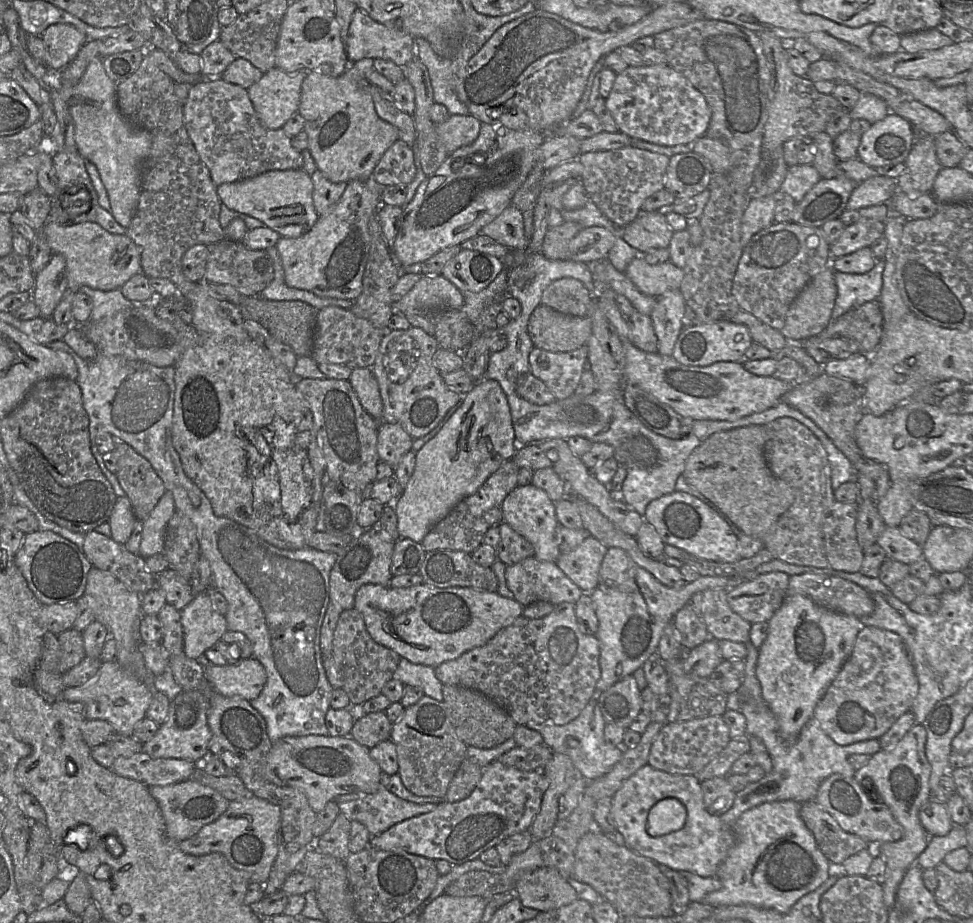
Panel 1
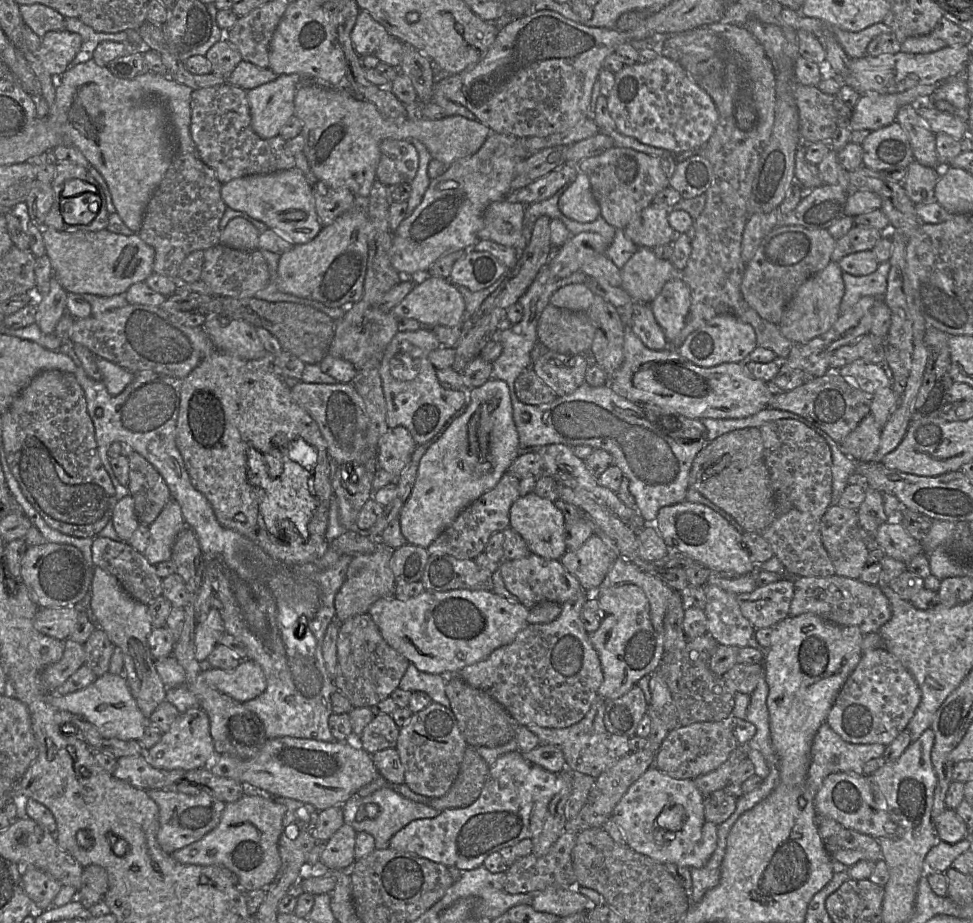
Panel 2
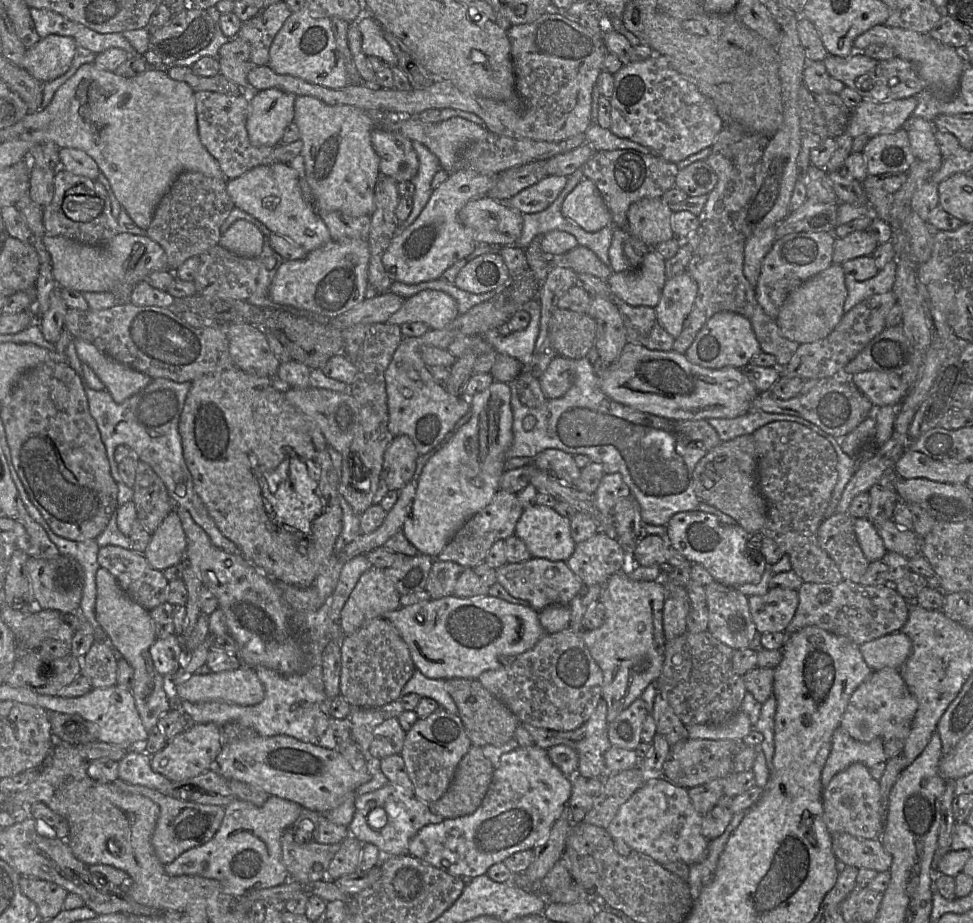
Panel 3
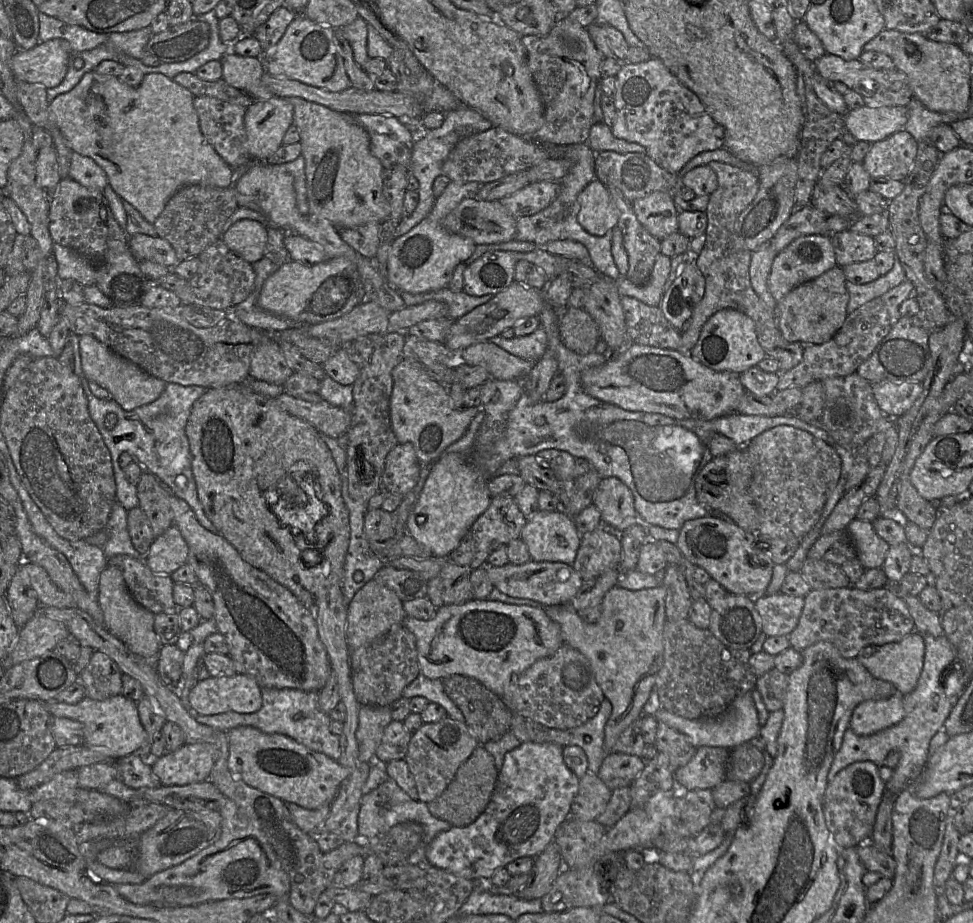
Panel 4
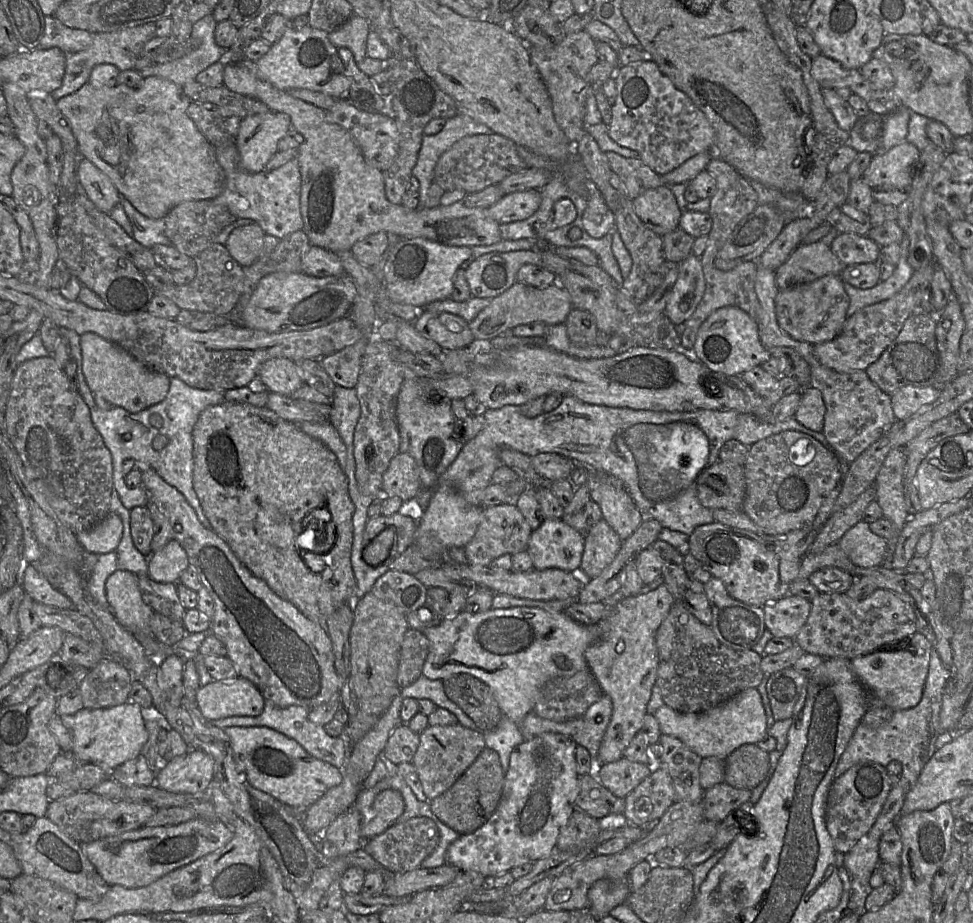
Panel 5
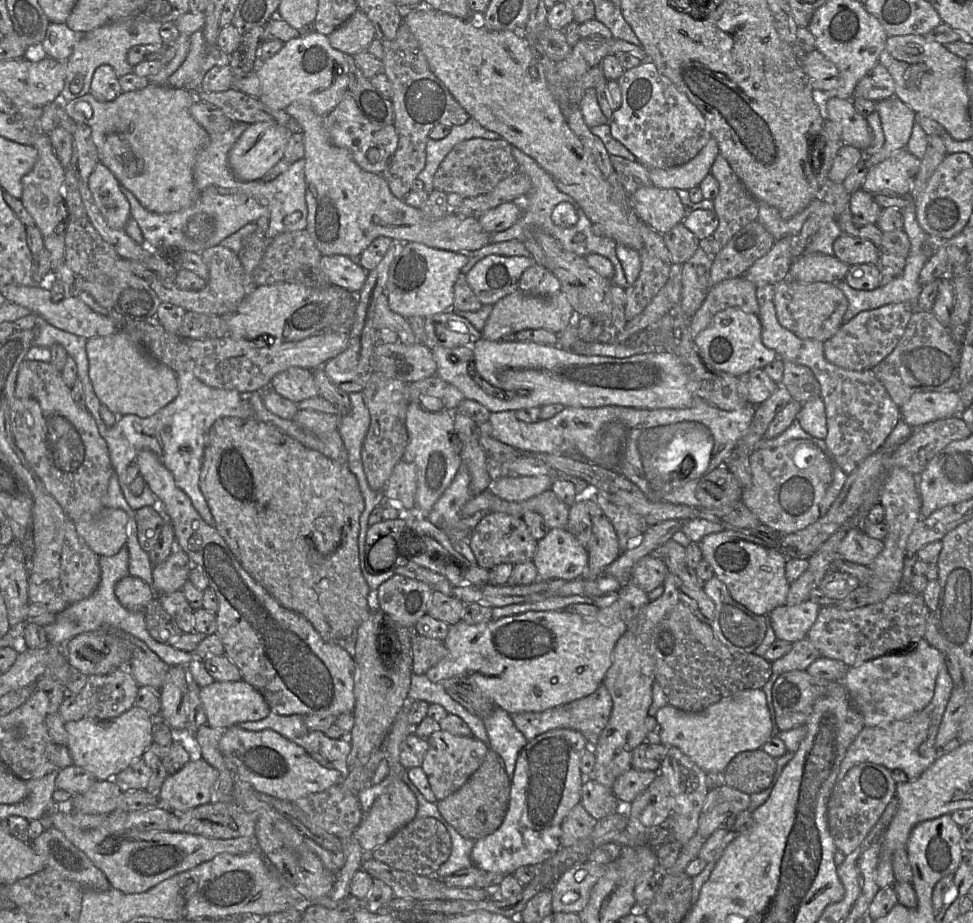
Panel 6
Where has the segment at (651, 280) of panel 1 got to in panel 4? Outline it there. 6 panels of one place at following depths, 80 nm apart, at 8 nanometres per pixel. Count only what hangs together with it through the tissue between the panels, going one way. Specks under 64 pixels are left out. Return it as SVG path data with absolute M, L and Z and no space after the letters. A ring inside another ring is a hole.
M659 254L648 281L642 285L632 283L626 276L615 280L620 296L630 296L650 305L659 306L666 290L671 258Z

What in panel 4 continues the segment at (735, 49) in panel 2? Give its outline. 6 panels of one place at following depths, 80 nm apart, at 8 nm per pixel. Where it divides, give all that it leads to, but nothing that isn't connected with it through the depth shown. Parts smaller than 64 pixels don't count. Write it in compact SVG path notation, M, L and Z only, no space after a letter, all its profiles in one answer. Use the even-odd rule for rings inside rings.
M711 161L708 165L717 175L718 186L709 195L705 211L708 220L704 234L705 245L694 260L705 279L705 292L703 298L694 308L687 329L681 333L677 350L684 354L689 353L695 346L701 329L709 318L720 310L731 308L745 313L754 321L757 339L767 356L778 360L781 372L788 371L802 361L803 344L790 342L782 336L776 319L753 289L749 277L752 252L746 249L730 252L730 240L737 219L751 204L758 192L758 176L755 174L756 172L742 170L723 162Z

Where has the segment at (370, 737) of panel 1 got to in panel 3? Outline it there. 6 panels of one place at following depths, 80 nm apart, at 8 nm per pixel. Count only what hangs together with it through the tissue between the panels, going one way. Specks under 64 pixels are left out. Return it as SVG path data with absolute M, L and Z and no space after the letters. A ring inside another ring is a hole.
M385 718L373 731L371 744L366 752L367 756L378 761L382 758L400 754L406 732L401 728L397 718Z

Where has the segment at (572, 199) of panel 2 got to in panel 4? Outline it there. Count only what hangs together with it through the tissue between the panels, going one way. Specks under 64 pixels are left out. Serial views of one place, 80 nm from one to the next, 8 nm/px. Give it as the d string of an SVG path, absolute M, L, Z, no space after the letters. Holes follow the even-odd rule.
M598 179L592 180L579 193L577 202L577 221L589 234L603 236L617 226L617 210L607 187Z

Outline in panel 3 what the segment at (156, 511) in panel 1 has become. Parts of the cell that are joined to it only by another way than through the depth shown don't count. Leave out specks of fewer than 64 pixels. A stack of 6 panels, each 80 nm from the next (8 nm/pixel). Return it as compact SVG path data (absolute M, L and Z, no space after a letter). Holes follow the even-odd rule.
M173 508L152 533L144 552L150 566L163 572L184 561L187 539L180 518Z

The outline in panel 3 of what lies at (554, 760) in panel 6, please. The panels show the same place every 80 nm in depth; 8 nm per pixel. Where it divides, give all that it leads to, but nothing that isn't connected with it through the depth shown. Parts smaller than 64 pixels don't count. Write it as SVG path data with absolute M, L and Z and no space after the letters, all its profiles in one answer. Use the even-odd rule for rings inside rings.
M537 745L519 746L504 753L499 766L493 771L490 787L478 809L466 816L425 825L409 841L408 854L465 880L487 874L492 865L503 862L516 852L533 849L547 838L552 825L567 807L572 791L571 777L553 764L547 749Z

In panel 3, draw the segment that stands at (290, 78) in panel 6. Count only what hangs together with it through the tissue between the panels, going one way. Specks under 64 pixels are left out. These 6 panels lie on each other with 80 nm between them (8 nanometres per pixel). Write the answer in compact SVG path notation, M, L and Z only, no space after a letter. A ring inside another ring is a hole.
M308 8L292 13L271 44L267 65L277 74L290 75L331 89L344 88L348 85L348 74L335 38L330 18L313 16Z

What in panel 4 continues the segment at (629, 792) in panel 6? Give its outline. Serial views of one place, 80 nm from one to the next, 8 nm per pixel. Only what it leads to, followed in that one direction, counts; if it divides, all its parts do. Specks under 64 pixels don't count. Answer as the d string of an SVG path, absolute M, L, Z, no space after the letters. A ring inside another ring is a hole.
M616 751L607 752L597 776L611 790L631 786L646 765L643 758Z

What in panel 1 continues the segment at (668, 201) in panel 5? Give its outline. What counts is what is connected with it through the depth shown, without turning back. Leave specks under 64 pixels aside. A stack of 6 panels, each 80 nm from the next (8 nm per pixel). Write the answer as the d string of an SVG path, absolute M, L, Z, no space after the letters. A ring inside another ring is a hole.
M659 211L642 212L637 219L620 230L620 236L640 254L653 249L668 248L673 230Z

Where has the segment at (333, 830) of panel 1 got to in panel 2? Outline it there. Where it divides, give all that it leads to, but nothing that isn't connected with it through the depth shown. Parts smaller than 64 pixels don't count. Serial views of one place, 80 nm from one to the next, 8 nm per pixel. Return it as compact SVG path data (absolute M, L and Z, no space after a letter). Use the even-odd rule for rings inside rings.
M344 823L325 842L325 847L321 855L321 863L330 871L346 871L355 860L355 830Z

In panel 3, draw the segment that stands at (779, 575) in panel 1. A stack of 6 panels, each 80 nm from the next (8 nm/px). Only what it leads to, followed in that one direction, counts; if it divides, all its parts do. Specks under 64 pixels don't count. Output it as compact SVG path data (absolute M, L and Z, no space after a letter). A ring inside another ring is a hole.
M769 588L768 592L760 596L749 596L749 609L753 622L759 634L785 632L793 620L799 597L795 590L785 588Z

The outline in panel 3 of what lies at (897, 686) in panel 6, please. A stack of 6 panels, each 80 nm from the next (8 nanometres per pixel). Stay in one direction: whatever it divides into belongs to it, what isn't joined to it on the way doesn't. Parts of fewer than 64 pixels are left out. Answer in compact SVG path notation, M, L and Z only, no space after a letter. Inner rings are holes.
M903 632L885 635L860 645L861 655L872 671L885 667L899 669L912 651L912 641Z

